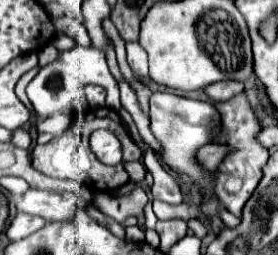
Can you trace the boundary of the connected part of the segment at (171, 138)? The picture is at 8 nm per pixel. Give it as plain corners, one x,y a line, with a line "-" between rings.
155,91
151,95
151,131
155,133
155,137
161,141
163,149
165,149
163,163
177,167
179,171
193,177
193,181
201,189
211,187
213,179
201,169
201,165
195,159
197,149
201,145
211,143
211,135
215,135
215,131
219,131
219,113
215,113
215,107
211,103
177,97
173,93

